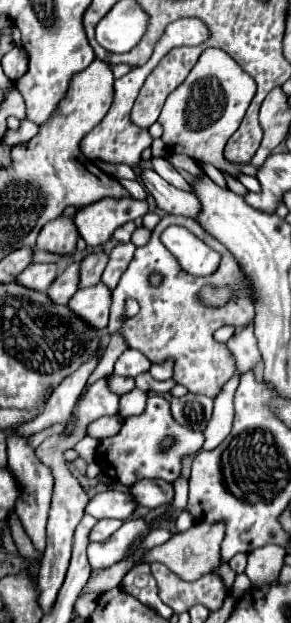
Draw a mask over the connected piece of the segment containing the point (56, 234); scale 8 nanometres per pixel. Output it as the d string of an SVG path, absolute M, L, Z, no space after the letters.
M55 218L47 222L37 238L37 248L51 254L73 254L79 234L71 218Z

